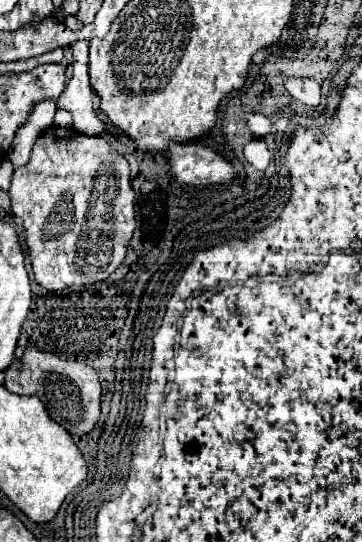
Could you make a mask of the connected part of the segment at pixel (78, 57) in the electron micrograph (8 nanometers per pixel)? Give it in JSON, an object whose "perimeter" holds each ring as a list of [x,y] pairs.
{"perimeter":[[[77,41],[73,45],[73,77],[67,89],[59,95],[57,105],[73,115],[73,129],[85,135],[101,135],[105,131],[105,121],[95,109],[95,93],[89,83],[87,67],[89,41]]]}

